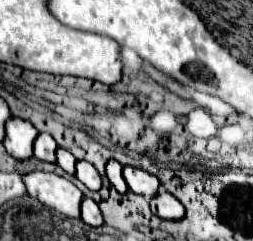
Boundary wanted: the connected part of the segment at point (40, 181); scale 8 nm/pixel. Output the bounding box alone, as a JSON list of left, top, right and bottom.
[22,170,84,218]

